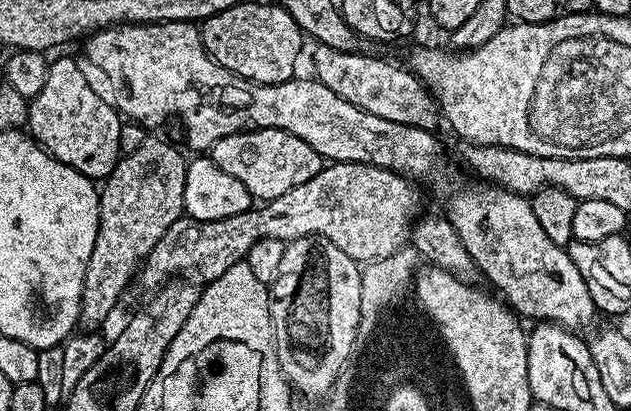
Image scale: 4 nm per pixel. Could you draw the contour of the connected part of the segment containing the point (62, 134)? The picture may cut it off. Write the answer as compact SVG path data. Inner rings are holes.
M59 59L50 64L45 85L35 99L30 100L26 130L32 139L56 159L77 169L92 181L102 181L119 164L119 124L121 116L91 88L87 75L71 59Z

